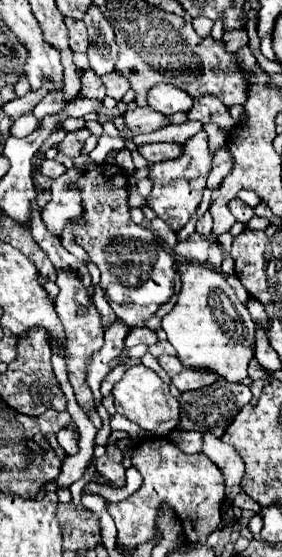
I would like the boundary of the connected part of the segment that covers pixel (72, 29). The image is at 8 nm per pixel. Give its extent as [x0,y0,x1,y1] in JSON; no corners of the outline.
[65,17,89,53]

